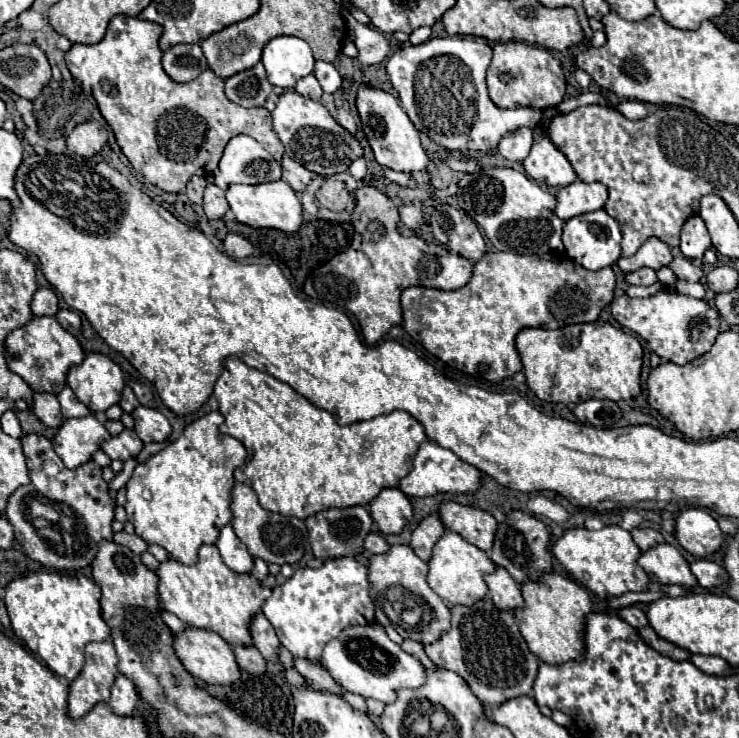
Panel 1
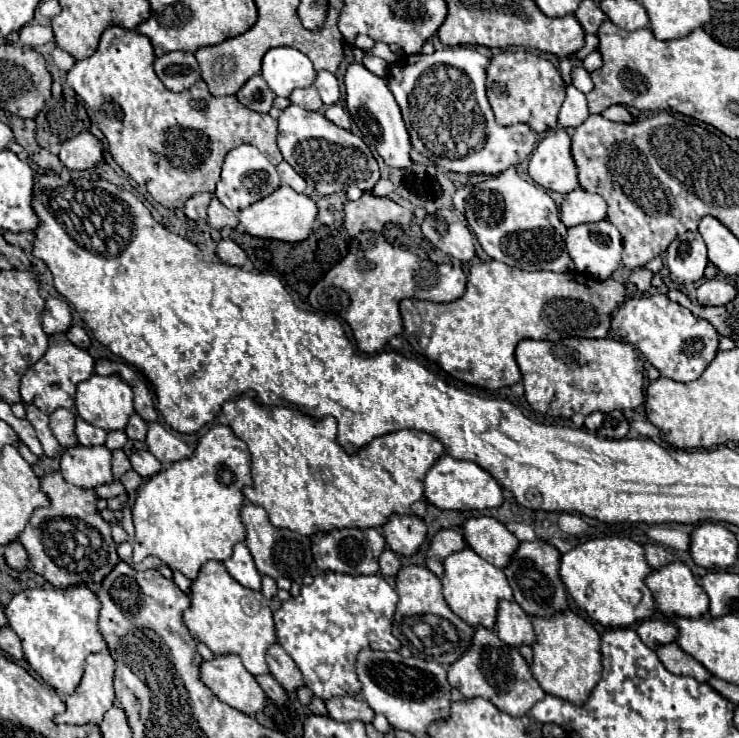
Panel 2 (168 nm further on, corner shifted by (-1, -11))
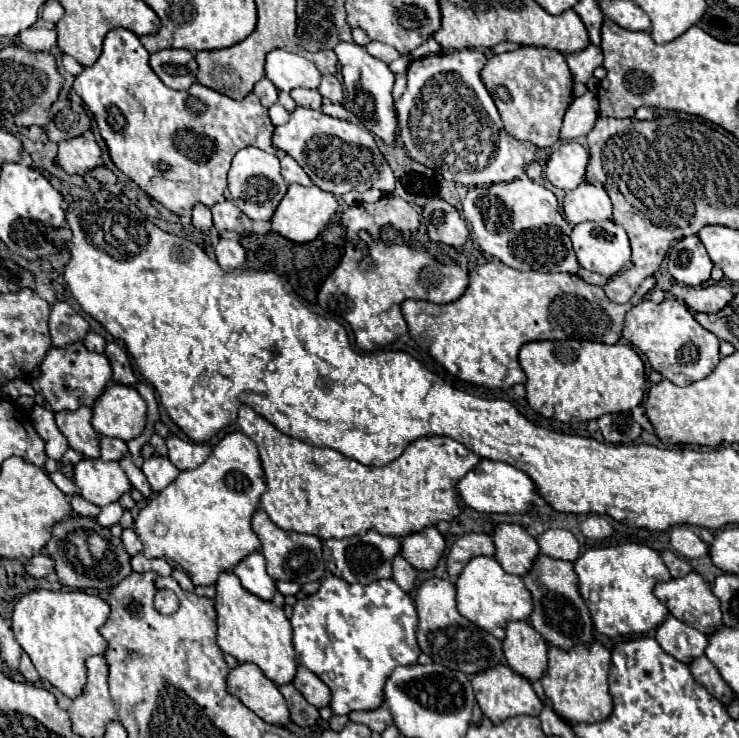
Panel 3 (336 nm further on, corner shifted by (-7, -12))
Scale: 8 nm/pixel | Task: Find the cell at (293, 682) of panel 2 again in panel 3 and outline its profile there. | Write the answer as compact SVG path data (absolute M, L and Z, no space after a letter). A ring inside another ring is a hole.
M303 666L297 668L293 684L303 694L303 698L315 708L329 704L329 688L325 688L325 684L317 676L313 676L313 672L309 672L307 668Z

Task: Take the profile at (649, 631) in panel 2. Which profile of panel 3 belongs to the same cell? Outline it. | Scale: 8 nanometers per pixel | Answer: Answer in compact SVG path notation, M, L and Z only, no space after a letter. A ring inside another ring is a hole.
M671 614L655 630L655 640L667 654L685 664L697 656L703 656L703 650L707 646L707 634L691 628L689 624L677 620Z

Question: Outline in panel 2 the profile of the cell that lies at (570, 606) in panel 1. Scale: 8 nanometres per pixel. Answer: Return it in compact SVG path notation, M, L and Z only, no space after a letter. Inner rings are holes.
M573 611L557 613L549 619L535 617L533 619L537 643L533 645L533 665L531 673L537 683L543 687L545 693L561 697L573 705L583 705L591 691L595 689L597 681L601 679L601 647L599 647L599 633L593 625Z

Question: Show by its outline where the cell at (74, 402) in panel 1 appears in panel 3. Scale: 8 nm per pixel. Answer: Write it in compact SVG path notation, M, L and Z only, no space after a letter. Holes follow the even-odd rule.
M99 436L99 446L101 446L101 460L119 460L127 452L127 444L119 438Z

